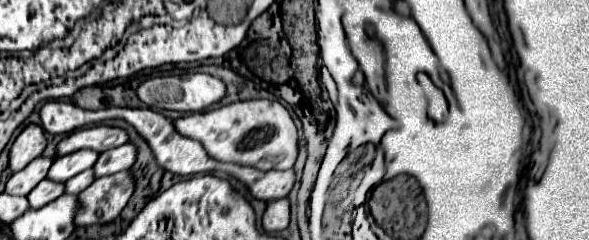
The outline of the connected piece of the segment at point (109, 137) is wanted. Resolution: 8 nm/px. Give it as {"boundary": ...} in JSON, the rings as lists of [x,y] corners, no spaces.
{"boundary":[[[93,126],[93,128],[83,128],[75,130],[67,138],[63,138],[57,146],[57,154],[71,154],[81,148],[89,148],[95,152],[105,152],[111,148],[117,148],[121,144],[129,142],[129,136],[121,128],[111,128],[111,126]]]}

